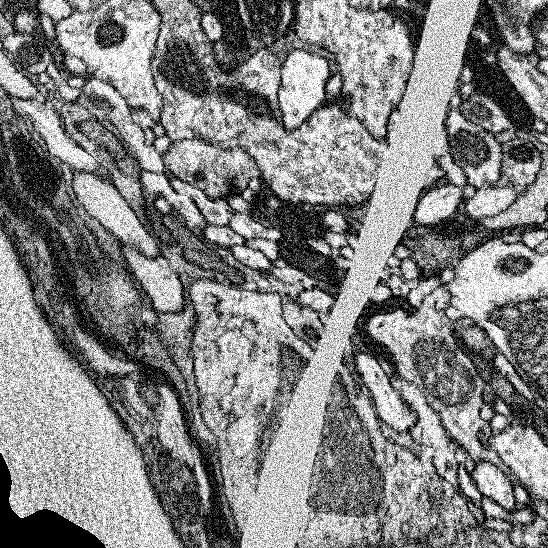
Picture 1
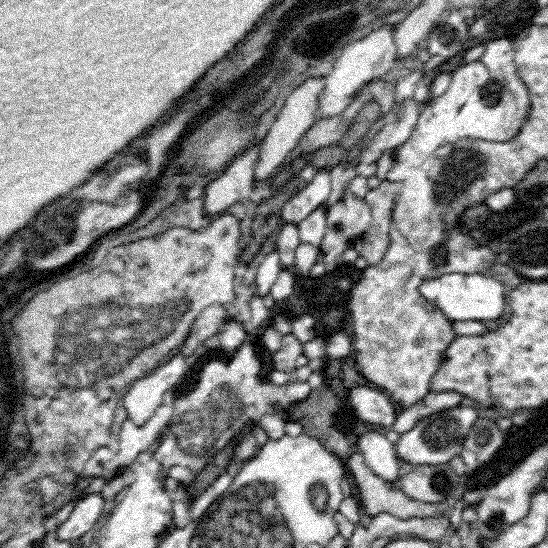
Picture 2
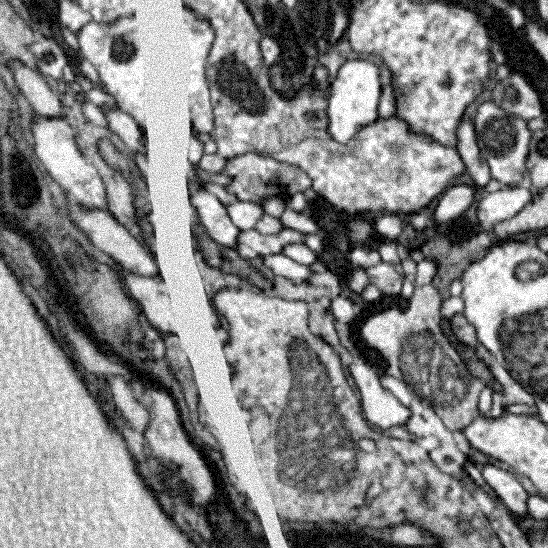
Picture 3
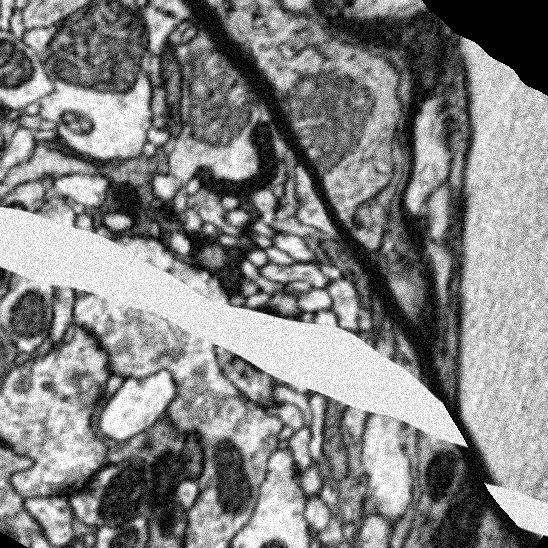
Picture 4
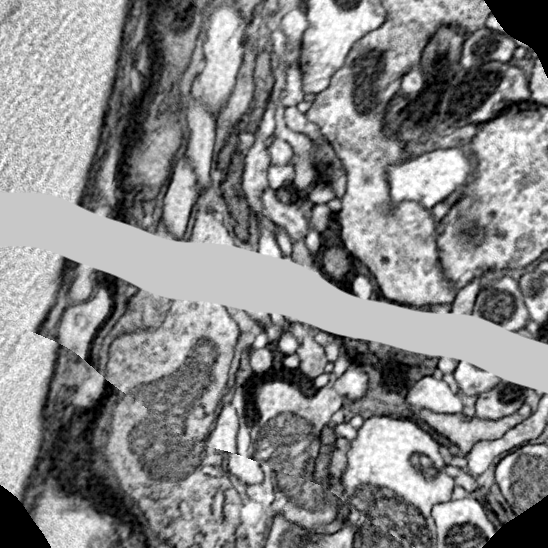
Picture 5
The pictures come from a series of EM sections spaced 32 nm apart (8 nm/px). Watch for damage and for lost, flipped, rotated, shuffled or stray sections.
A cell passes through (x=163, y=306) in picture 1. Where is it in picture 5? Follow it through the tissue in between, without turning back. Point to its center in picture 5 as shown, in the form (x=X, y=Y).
(x=182, y=195)

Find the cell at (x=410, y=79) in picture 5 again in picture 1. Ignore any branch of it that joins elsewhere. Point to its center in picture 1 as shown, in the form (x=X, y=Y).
(x=209, y=22)

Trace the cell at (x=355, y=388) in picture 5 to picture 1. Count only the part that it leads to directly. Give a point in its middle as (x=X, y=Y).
(x=410, y=270)

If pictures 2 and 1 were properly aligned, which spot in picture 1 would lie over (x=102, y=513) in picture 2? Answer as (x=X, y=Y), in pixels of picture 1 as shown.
(x=496, y=467)

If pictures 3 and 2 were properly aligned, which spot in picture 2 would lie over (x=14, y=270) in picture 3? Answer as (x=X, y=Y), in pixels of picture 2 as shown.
(x=238, y=49)

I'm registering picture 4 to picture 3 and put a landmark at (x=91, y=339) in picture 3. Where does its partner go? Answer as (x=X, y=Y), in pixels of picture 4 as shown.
(x=433, y=283)

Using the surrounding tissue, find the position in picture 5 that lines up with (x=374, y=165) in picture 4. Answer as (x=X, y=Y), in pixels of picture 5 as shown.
(x=125, y=359)

